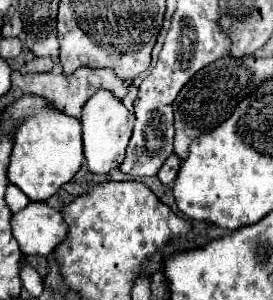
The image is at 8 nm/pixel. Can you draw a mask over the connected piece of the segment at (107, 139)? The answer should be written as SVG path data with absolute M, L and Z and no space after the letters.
M98 90L82 110L82 140L84 140L84 156L86 166L92 174L108 174L112 168L120 166L124 160L124 150L132 136L134 114L108 90Z

